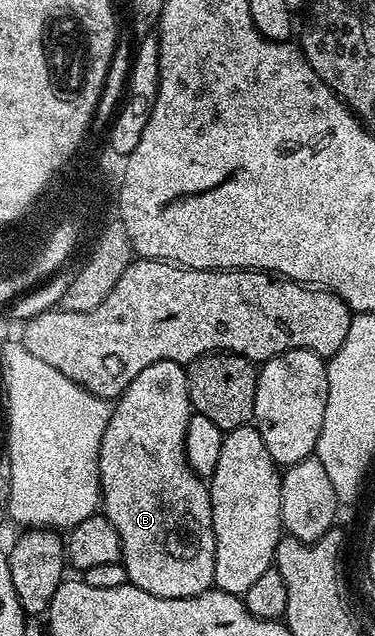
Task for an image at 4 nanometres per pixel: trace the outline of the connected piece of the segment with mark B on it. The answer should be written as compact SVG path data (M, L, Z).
M162 360L153 362L153 366L145 366L133 382L114 401L109 418L109 426L105 426L105 434L101 438L99 451L99 491L101 493L101 512L109 522L113 522L113 530L123 543L123 569L127 572L130 583L136 584L141 590L153 594L157 598L189 598L208 591L215 583L215 531L211 521L211 490L208 481L198 476L187 464L185 454L185 434L191 421L193 409L189 390L187 389L187 369L177 362Z

